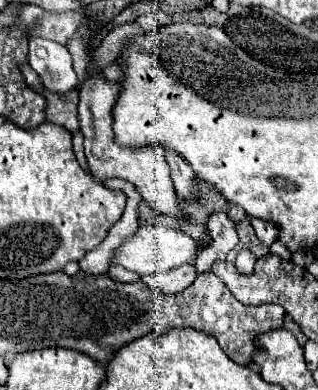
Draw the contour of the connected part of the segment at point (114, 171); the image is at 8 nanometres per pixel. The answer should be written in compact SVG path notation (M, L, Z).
M88 48L88 56L86 56L86 80L82 82L78 94L80 94L80 102L78 102L78 116L80 116L80 128L84 134L84 154L88 160L88 166L92 170L92 174L100 180L106 178L124 178L128 182L132 182L136 186L136 190L140 192L140 196L144 200L148 200L148 204L152 208L156 208L162 214L168 214L172 218L176 218L180 222L180 230L196 240L202 242L210 242L210 234L206 230L206 226L200 224L190 224L188 220L184 220L182 212L178 210L178 202L176 202L176 192L170 180L170 168L164 160L164 150L158 144L150 144L146 148L126 148L126 146L118 146L118 142L114 140L114 132L112 132L112 110L114 104L118 102L118 96L122 92L122 86L118 82L110 82L104 78L100 68L94 68L94 58L92 58L92 48Z

